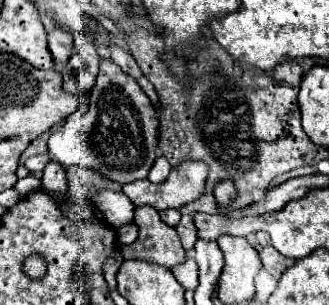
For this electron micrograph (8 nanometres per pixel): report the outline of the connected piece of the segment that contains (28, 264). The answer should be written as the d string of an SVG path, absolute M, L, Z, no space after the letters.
M31 255L23 261L23 273L29 279L39 279L43 277L43 273L47 273L47 261L43 261L43 257L39 255Z

